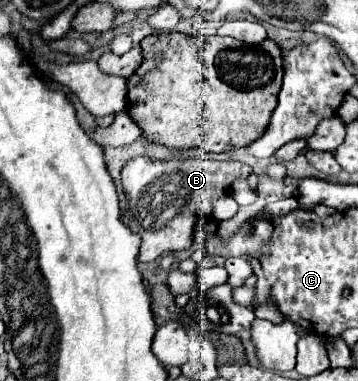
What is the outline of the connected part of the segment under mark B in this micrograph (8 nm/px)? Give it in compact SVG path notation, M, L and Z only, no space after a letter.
M148 156L132 158L122 168L122 186L128 198L124 224L140 234L140 262L156 262L170 252L184 252L192 246L194 234L202 222L212 218L212 200L226 196L238 176L248 176L250 166L236 160L152 160Z

